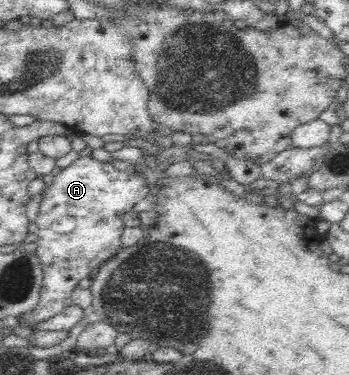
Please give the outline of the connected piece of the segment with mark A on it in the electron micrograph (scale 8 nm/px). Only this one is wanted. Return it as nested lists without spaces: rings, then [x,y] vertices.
[[[92,155],[80,157],[69,167],[58,170],[51,179],[48,179],[47,186],[43,191],[40,211],[38,213],[34,230],[38,234],[35,241],[37,245],[36,255],[45,269],[45,283],[40,289],[40,301],[30,311],[18,317],[18,323],[25,321],[29,327],[35,327],[40,322],[52,319],[54,315],[62,313],[67,307],[73,305],[72,293],[80,285],[83,279],[92,280],[99,273],[100,267],[113,259],[123,248],[122,231],[126,225],[122,222],[125,213],[132,212],[134,206],[140,203],[149,192],[150,181],[144,181],[143,175],[138,171],[134,174],[120,172],[112,164],[100,163],[92,158]]]

